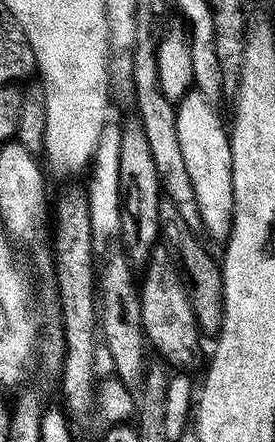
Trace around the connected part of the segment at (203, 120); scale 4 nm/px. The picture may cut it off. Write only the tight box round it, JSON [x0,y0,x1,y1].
[176,91,233,238]

